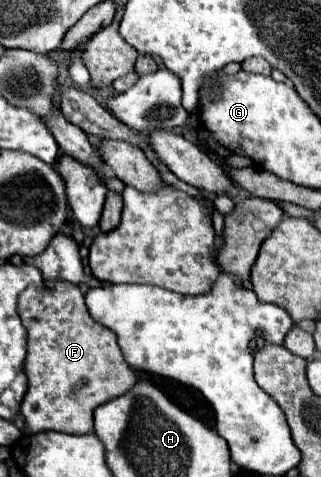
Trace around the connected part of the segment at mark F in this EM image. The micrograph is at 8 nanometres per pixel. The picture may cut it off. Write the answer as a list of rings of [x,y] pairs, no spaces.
[[[61,279],[55,281],[53,289],[29,285],[19,295],[17,311],[23,321],[23,327],[27,329],[27,357],[23,365],[23,371],[27,375],[27,391],[21,401],[21,415],[25,417],[27,431],[37,433],[37,431],[53,429],[71,435],[91,433],[95,407],[99,403],[123,395],[125,391],[129,391],[129,387],[133,387],[133,383],[137,383],[137,375],[121,355],[115,333],[103,327],[101,323],[93,321],[85,307],[81,289]]]

